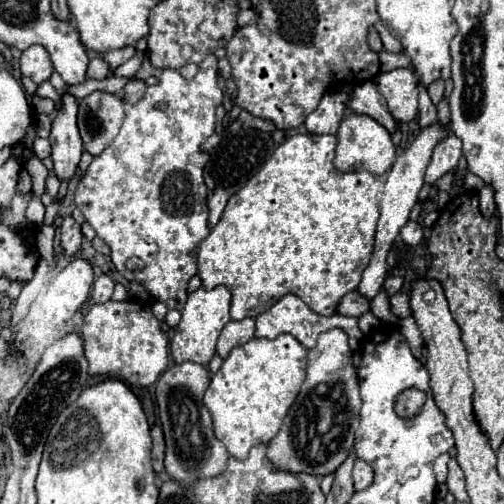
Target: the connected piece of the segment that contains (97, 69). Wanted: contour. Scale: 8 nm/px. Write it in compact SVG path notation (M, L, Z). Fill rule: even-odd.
M103 57L91 59L89 69L87 69L87 77L89 79L105 79L109 73L111 73L111 67L109 67L109 63Z

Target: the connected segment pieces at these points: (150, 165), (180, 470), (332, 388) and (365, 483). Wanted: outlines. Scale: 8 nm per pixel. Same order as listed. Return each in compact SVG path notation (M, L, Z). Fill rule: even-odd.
M207 55L201 63L199 63L199 73L193 77L193 79L185 79L179 75L179 71L163 71L159 75L159 81L157 85L151 85L147 87L147 93L145 97L135 103L135 105L129 105L125 107L125 121L121 125L121 131L119 135L113 139L113 143L103 151L103 155L99 157L93 157L93 163L89 165L89 171L87 175L79 181L77 185L77 193L75 193L75 205L79 207L79 211L85 215L87 223L91 223L91 227L97 231L97 235L109 245L111 249L111 259L117 267L117 271L127 277L129 281L139 281L157 301L165 303L169 309L177 309L181 311L183 309L183 303L187 299L187 283L191 277L195 277L199 273L199 267L197 267L197 247L199 243L209 235L209 227L207 227L207 187L203 183L203 167L207 163L207 155L201 153L201 143L211 137L215 133L215 109L221 105L221 99L223 99L223 91L219 89L217 85L217 57L215 55ZM129 257L139 257L145 267L143 271L129 271L127 269L127 259Z
M179 363L171 365L157 381L157 405L159 417L165 433L167 455L165 455L165 471L189 487L195 479L221 475L227 467L229 453L213 435L211 415L203 405L203 395L211 383L209 371L199 363Z
M331 329L319 335L317 347L307 353L307 379L291 405L281 431L267 443L267 457L277 471L291 473L309 473L317 477L325 477L335 473L335 469L349 457L355 441L355 429L359 427L359 379L353 365L353 351L347 345L347 335L341 329Z
M357 459L353 467L353 481L355 481L355 491L363 491L373 483L373 469L369 463Z

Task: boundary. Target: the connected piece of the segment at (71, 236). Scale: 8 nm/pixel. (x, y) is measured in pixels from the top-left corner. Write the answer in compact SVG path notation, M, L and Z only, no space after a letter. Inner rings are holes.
M65 217L61 225L61 245L65 249L65 255L75 255L81 247L81 227L75 223L73 217Z

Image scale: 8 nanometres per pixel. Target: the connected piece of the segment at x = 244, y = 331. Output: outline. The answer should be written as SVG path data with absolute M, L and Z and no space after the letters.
M241 319L241 321L229 321L217 341L217 353L221 359L229 355L229 351L237 345L245 345L253 339L255 333L255 321L253 319Z

